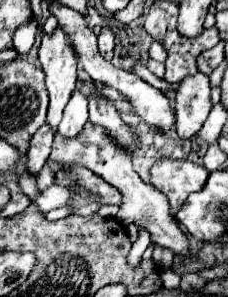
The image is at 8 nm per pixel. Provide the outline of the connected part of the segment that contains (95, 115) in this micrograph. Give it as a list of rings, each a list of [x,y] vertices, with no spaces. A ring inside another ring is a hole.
[[[94,83],[94,89],[88,97],[88,103],[90,103],[90,121],[96,123],[96,125],[102,125],[108,129],[108,133],[120,143],[124,145],[126,149],[132,151],[134,147],[134,141],[136,137],[132,135],[132,129],[126,127],[116,111],[116,107],[112,105],[112,101],[104,99],[104,95],[100,95],[102,91],[102,83]]]

